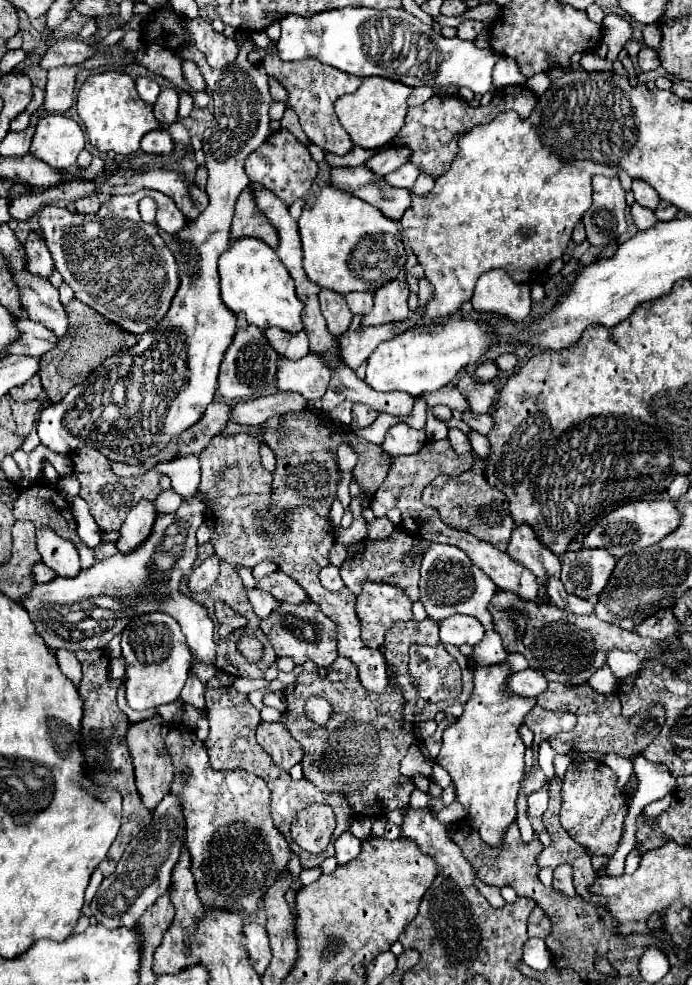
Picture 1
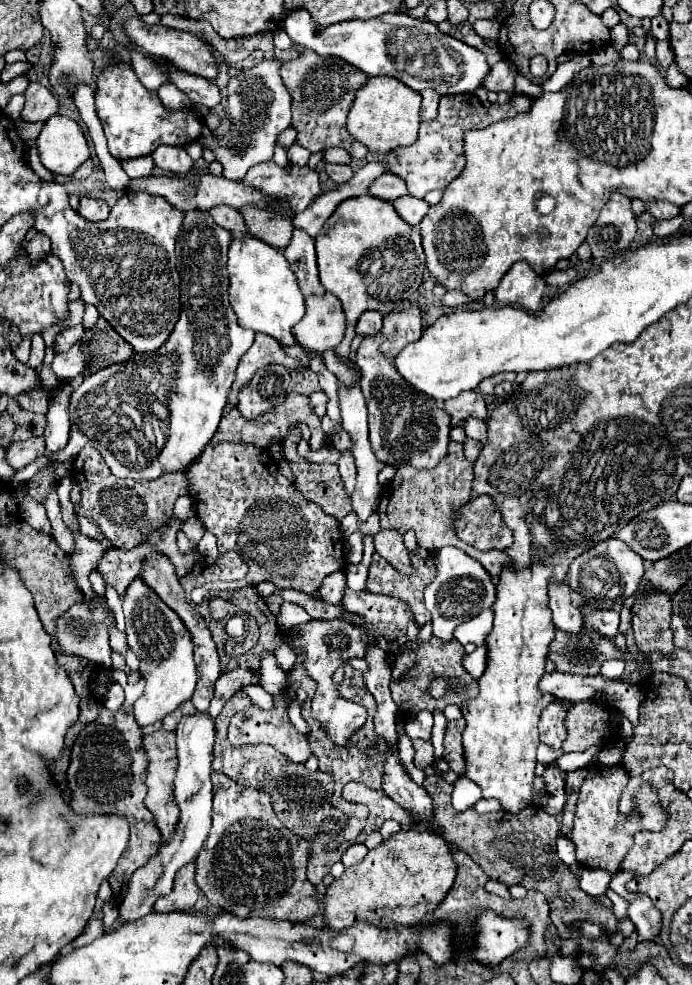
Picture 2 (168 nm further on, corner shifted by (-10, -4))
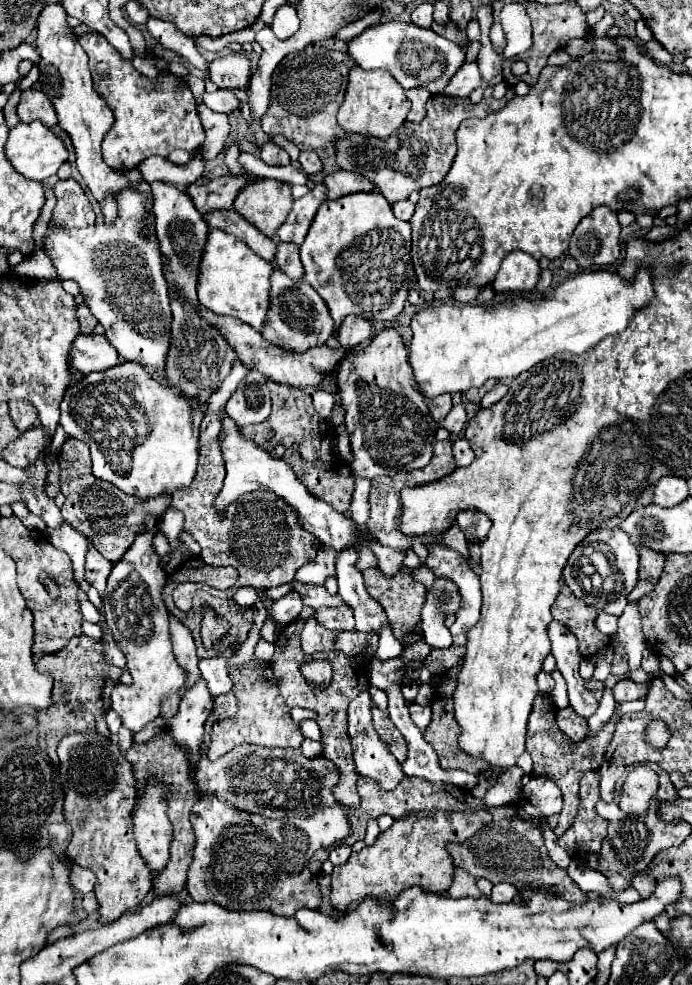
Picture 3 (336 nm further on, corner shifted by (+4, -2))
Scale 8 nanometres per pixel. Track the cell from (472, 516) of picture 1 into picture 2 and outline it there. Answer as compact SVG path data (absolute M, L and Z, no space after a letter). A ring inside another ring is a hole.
M475 496L455 510L453 528L457 536L477 550L505 550L513 544L513 532L505 526L491 496Z

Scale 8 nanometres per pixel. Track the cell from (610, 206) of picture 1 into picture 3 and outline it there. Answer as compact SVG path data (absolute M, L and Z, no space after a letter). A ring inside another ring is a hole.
M597 208L575 228L569 256L577 260L581 270L615 264L619 258L619 232L617 214L609 208Z

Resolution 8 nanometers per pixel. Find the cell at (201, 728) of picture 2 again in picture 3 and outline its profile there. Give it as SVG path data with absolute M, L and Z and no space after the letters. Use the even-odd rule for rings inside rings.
M199 678L191 686L179 706L179 714L169 720L169 732L181 744L193 766L199 760L199 746L203 744L203 724L213 710L213 694L207 688L205 678Z

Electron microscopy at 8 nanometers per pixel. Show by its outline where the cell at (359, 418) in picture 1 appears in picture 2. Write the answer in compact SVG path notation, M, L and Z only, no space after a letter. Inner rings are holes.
M411 306L411 310L391 312L385 316L383 328L375 336L363 338L355 354L355 364L361 370L359 386L369 410L371 450L383 464L399 466L407 460L415 468L435 468L435 462L447 454L451 416L443 412L441 402L415 392L415 388L411 388L393 368L395 354L409 342L419 340L421 332L421 310L417 306Z

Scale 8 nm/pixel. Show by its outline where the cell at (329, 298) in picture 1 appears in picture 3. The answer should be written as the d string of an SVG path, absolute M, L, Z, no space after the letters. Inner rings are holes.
M273 270L269 288L269 310L265 316L265 326L261 330L261 336L283 350L291 352L305 352L315 346L323 346L329 336L333 336L333 318L329 314L329 308L325 306L323 298L309 286L305 280L293 280L281 270Z

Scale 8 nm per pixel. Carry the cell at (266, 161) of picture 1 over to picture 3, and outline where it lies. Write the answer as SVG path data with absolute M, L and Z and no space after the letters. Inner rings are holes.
M227 176L227 178L215 178L207 184L193 184L185 188L185 194L193 200L195 208L201 214L209 214L211 210L229 210L233 208L233 200L237 198L239 190L249 184L253 178L239 178L239 176Z

